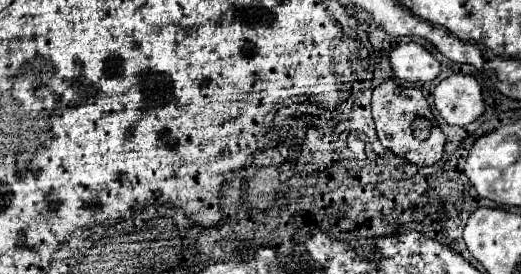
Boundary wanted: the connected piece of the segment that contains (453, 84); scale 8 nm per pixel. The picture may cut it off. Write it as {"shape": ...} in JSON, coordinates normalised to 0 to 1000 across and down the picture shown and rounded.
{"shape":[[[864,274],[833,325],[833,383],[860,456],[894,464],[933,398],[925,325],[902,274]]]}

